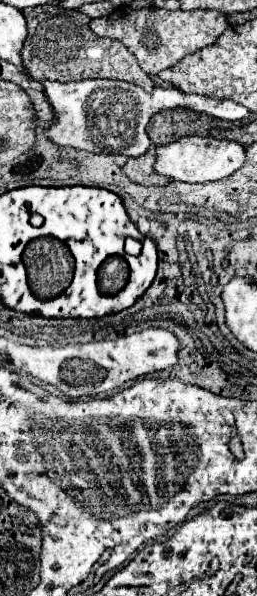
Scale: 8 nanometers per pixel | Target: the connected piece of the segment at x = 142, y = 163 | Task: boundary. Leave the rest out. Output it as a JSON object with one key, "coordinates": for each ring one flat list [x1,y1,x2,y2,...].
{"coordinates":[[150,147,146,155,126,161,122,171,130,181,138,185,168,185,170,183,168,177,162,177,154,171,154,149,156,147]]}

